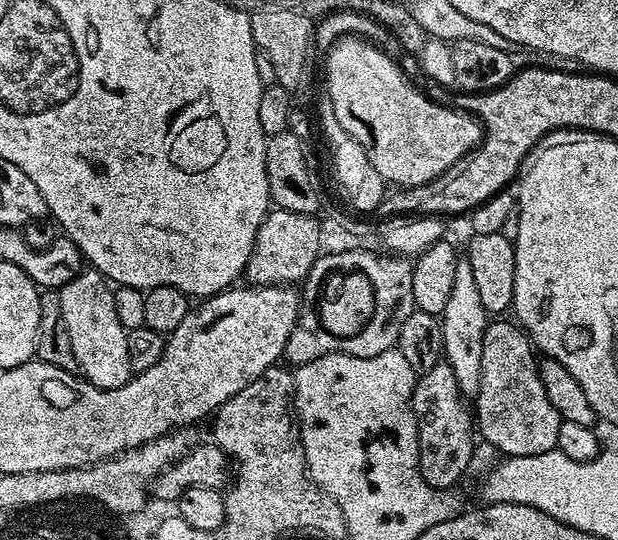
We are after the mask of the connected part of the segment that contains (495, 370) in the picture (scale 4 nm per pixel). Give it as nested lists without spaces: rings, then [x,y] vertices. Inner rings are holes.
[[[494,320],[487,325],[484,332],[484,357],[480,359],[480,388],[476,405],[476,430],[481,441],[486,446],[497,448],[499,455],[511,458],[523,458],[524,456],[536,456],[543,454],[556,447],[556,436],[560,432],[562,418],[552,408],[548,401],[548,395],[544,393],[544,384],[540,384],[538,375],[538,363],[536,361],[536,350],[532,345],[526,331],[513,321]]]

